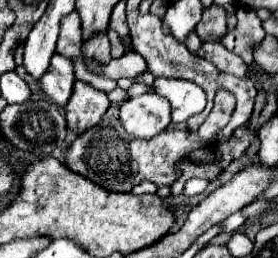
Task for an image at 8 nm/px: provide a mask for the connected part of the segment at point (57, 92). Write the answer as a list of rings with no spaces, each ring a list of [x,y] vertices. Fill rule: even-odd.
[[[54,53],[48,71],[40,79],[40,87],[52,103],[56,103],[58,107],[66,107],[66,103],[72,95],[74,81],[76,81],[76,77],[74,77],[72,61],[62,59],[60,55]]]

